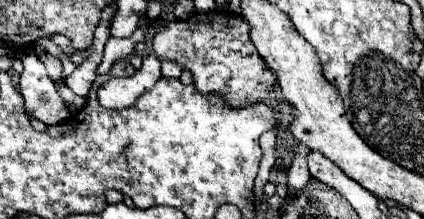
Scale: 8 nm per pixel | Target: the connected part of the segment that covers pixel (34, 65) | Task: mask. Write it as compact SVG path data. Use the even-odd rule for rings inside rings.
M33 54L21 57L23 72L20 74L20 94L24 96L24 108L28 116L42 120L44 124L60 124L70 112L64 100L56 92L56 84L50 80L44 64Z

